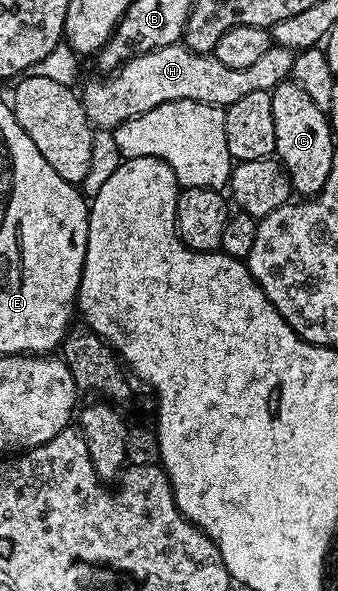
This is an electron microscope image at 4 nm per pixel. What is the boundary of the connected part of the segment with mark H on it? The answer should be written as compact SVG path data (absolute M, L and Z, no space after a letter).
M174 43L149 53L141 53L128 63L122 63L116 71L106 76L107 80L95 79L81 90L83 108L92 128L114 129L133 117L145 114L157 105L169 101L197 101L214 107L227 108L233 101L241 101L249 93L272 91L278 83L288 82L295 67L296 52L287 47L272 46L249 69L229 69L221 65L214 54L190 51L185 45Z

